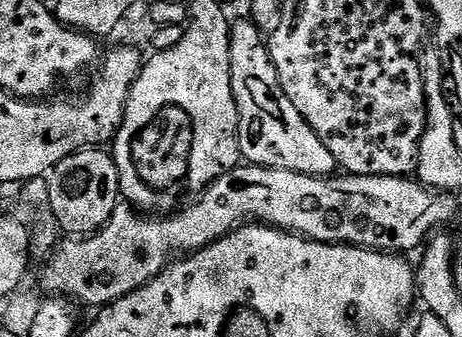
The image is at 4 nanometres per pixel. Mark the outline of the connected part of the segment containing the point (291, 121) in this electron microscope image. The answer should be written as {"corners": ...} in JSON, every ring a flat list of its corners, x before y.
{"corners":[[248,17,234,19,230,34,230,80,238,110,240,157,250,165,313,174,332,175,336,160,320,137,286,96,272,63,270,47,260,27]]}

